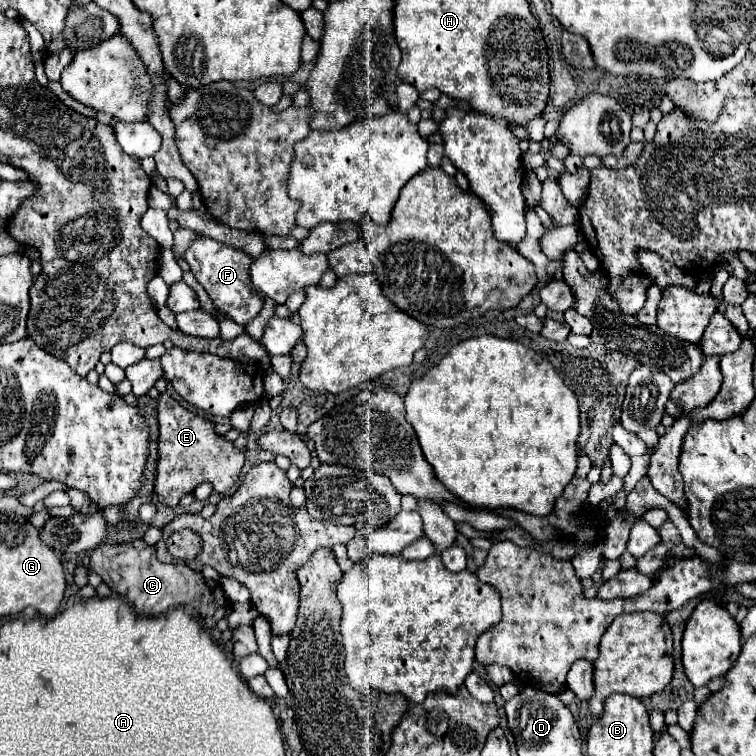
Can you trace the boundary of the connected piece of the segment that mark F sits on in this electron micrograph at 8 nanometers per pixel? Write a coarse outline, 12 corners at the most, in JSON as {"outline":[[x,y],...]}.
{"outline":[[196,236],[184,258],[216,308],[244,326],[264,302],[252,256]]}

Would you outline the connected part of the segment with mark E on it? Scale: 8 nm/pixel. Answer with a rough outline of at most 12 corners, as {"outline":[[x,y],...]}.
{"outline":[[158,396],[154,496],[236,486],[242,452],[214,424]]}

